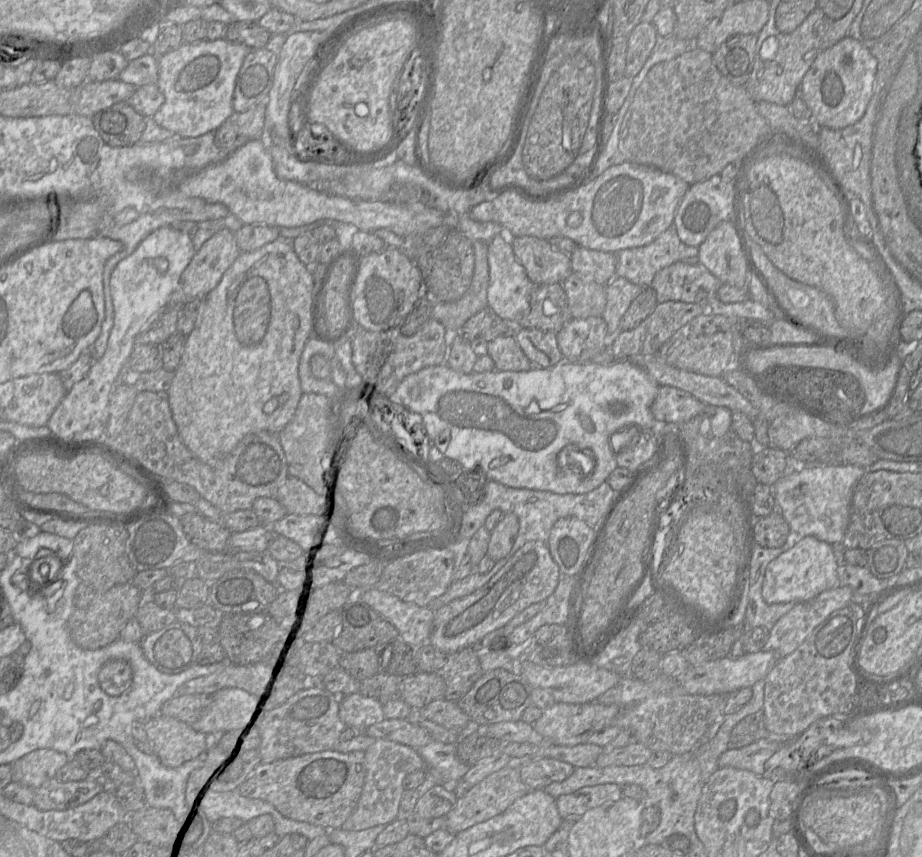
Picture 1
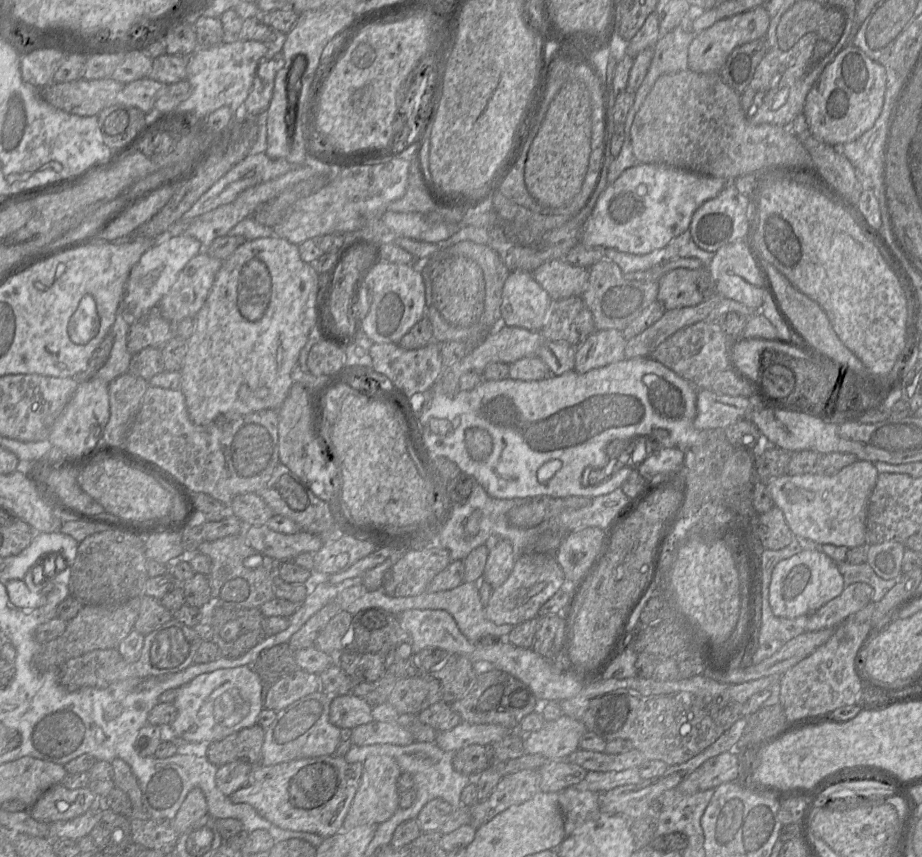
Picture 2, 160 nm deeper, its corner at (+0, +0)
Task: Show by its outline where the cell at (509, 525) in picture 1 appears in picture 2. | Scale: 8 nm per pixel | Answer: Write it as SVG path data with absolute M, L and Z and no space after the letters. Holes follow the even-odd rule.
M501 540L488 552L482 579L493 589L497 588L509 577L514 564L515 555L511 543Z

